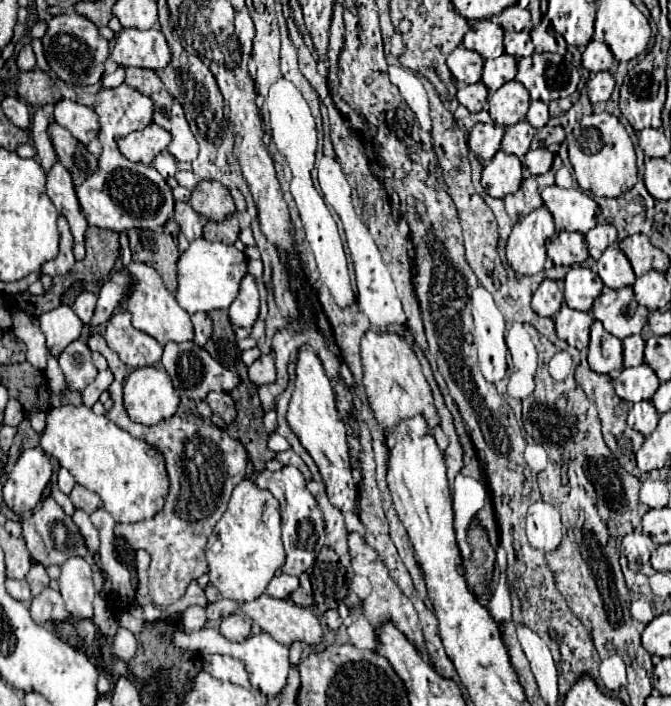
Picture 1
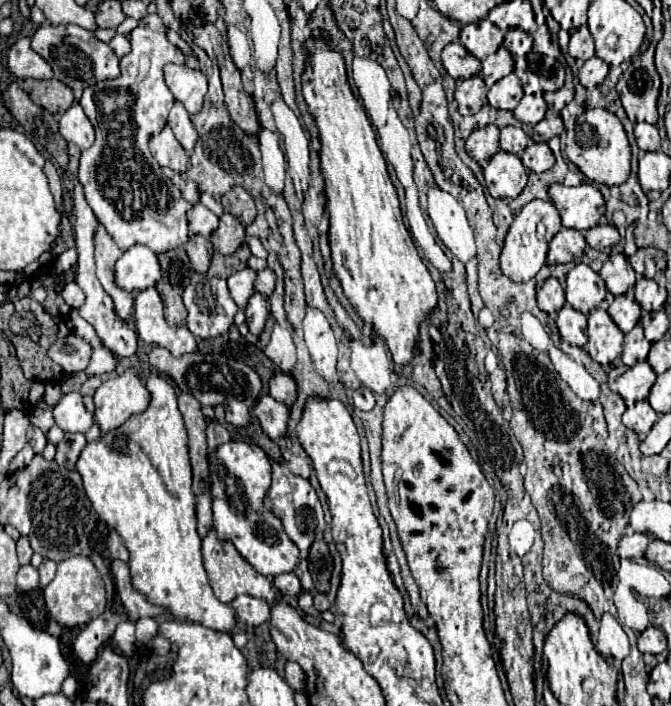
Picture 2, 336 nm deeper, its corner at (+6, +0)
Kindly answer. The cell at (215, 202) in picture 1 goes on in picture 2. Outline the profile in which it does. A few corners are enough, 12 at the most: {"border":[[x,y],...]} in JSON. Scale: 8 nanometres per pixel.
{"border":[[231,215],[219,217],[211,233],[213,247],[229,255],[245,239],[243,223]]}

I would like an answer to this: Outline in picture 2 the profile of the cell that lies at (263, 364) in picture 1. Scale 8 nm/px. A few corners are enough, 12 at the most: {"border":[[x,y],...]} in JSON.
{"border":[[279,371],[269,379],[269,395],[291,407],[297,383]]}

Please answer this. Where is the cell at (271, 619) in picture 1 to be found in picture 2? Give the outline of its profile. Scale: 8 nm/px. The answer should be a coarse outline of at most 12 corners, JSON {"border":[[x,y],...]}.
{"border":[[215,531],[203,539],[203,561],[221,603],[251,595],[277,601],[259,575]]}

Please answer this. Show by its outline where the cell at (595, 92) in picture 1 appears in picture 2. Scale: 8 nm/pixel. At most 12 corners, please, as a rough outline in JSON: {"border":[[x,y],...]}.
{"border":[[591,57],[579,71],[579,81],[593,91],[607,77],[609,65]]}

